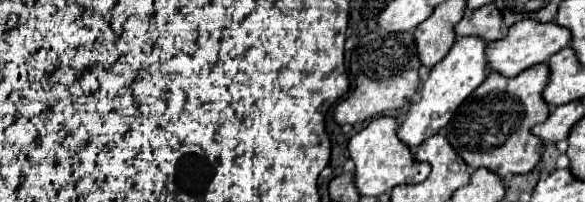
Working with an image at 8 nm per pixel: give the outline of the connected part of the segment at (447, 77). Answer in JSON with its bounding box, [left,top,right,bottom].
[399,37,489,147]

